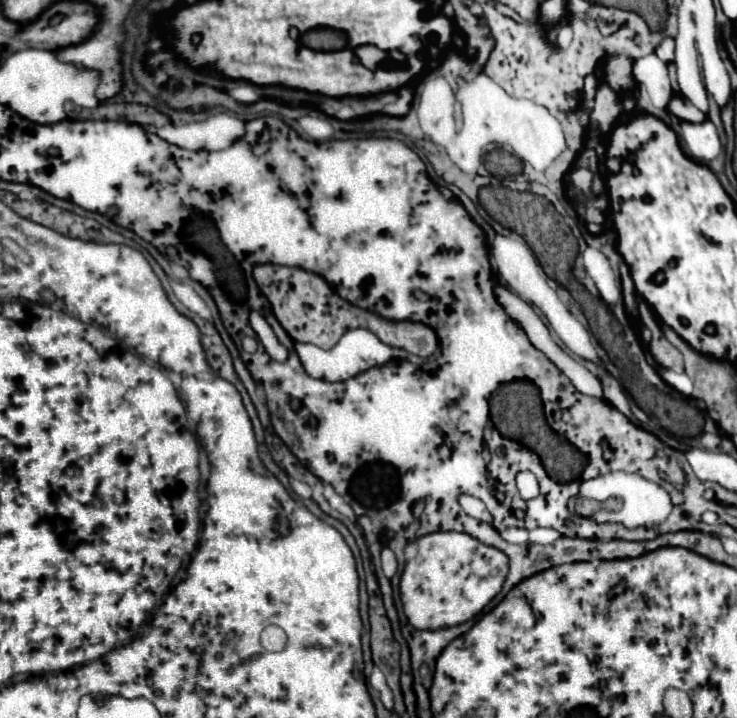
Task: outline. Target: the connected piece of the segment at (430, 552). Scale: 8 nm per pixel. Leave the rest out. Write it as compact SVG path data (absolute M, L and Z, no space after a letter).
M436 531L418 539L418 555L406 563L400 591L408 621L416 629L440 629L460 625L478 615L502 589L508 573L508 557L478 539L456 533Z

